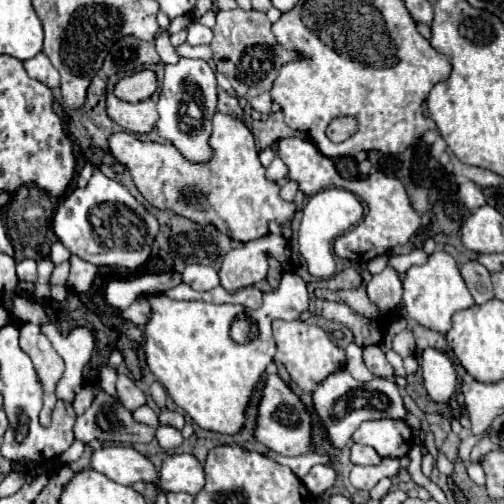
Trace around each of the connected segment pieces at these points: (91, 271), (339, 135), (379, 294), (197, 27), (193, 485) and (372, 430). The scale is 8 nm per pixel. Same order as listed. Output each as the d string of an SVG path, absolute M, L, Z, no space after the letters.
M76 256L70 258L70 264L72 264L72 268L70 268L70 278L68 278L68 288L72 292L78 292L78 294L88 292L94 278L96 278L98 266L94 266L90 262L84 262L84 260L76 258Z
M336 118L336 122L328 126L328 138L332 138L332 142L342 142L352 134L352 130L356 130L356 122L352 122L352 118Z
M390 266L384 272L372 276L368 284L368 298L378 306L380 314L386 314L390 308L402 302L402 280L398 272Z
M194 22L188 28L188 44L210 44L212 42L212 30L208 26L202 26L200 22Z
M172 454L160 468L160 488L164 492L198 494L204 486L204 468L192 454Z
M374 420L362 422L360 428L352 436L354 442L372 446L382 458L402 458L410 452L412 446L412 430L404 420Z

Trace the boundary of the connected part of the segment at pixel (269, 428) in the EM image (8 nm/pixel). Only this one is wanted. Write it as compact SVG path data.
M278 374L266 378L262 400L258 406L256 440L282 456L300 456L316 450L312 442L312 416L306 404L292 392L288 384L284 384L284 380Z

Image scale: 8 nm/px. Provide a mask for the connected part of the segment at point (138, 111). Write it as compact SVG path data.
M114 76L108 84L108 96L106 96L108 116L128 132L136 132L136 134L150 132L156 126L156 120L158 120L156 100L148 98L148 100L142 100L142 102L136 102L136 104L124 102L124 100L114 96L116 80L118 80L118 76Z

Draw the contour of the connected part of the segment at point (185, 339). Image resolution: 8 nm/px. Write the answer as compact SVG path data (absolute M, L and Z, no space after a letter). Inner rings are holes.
M292 272L282 276L278 290L266 292L262 306L256 310L244 308L240 304L208 304L208 302L178 302L164 298L164 294L152 296L152 320L146 326L146 362L152 374L164 384L172 400L204 430L220 432L220 434L238 434L246 422L246 408L256 390L258 382L262 380L266 366L272 362L276 354L276 344L272 338L272 320L274 318L300 318L302 312L308 310L308 290L306 282ZM244 314L256 326L254 338L240 346L230 338L230 324L236 316Z

